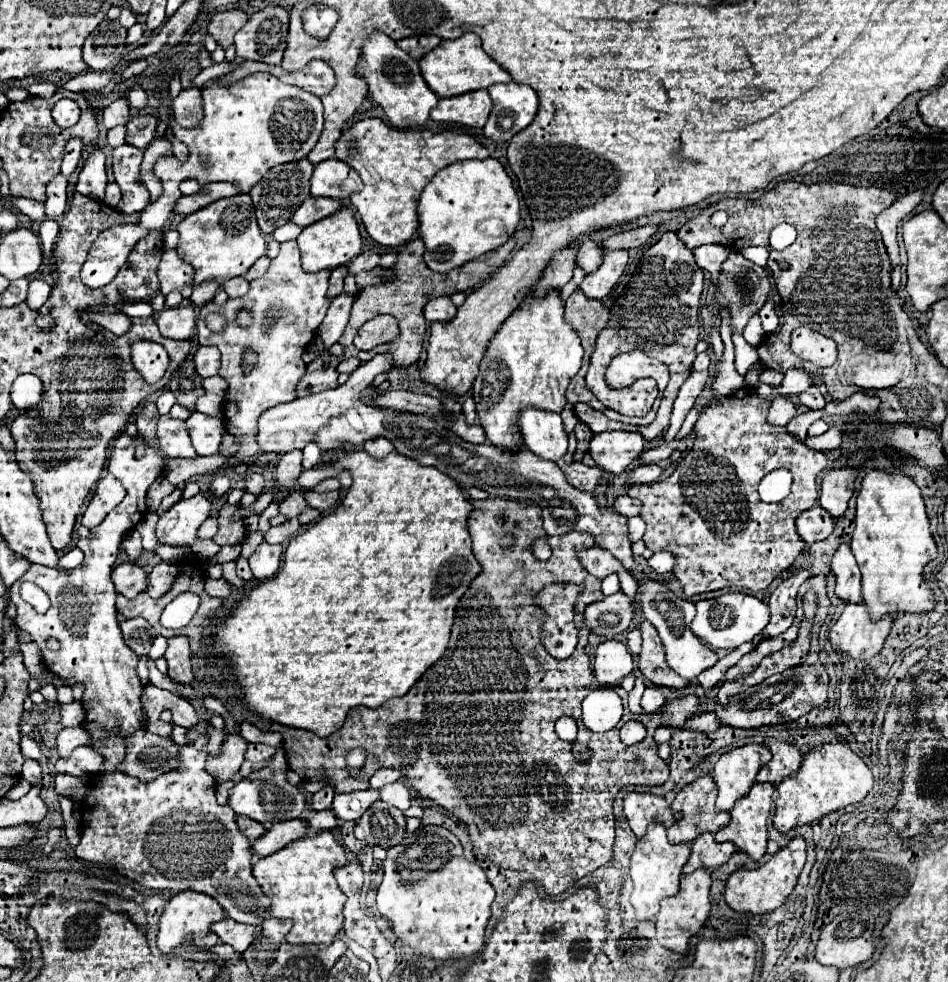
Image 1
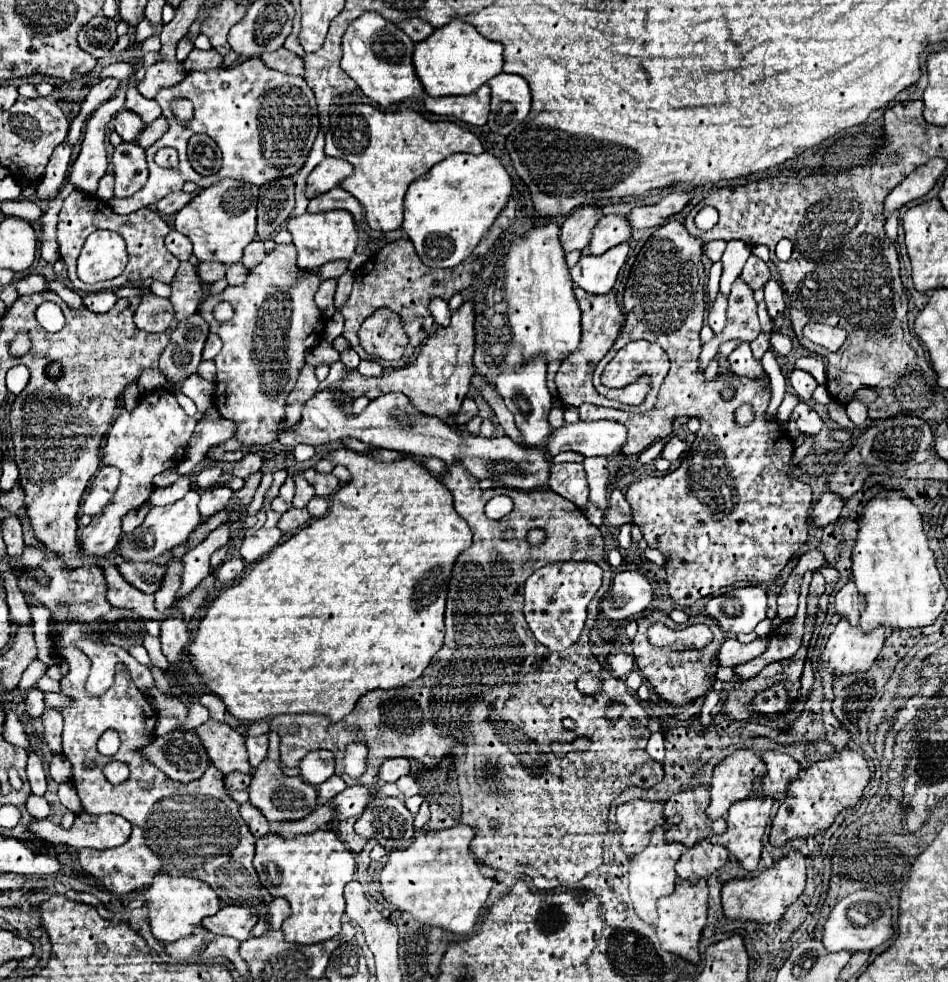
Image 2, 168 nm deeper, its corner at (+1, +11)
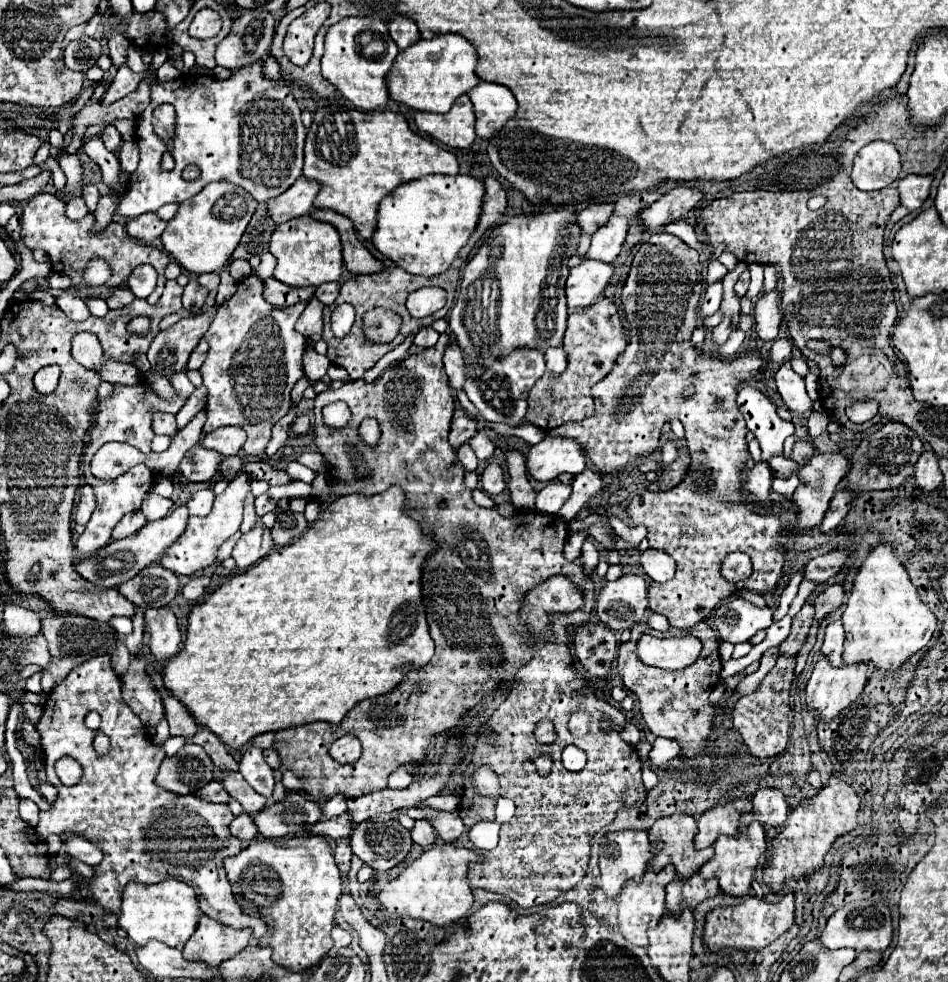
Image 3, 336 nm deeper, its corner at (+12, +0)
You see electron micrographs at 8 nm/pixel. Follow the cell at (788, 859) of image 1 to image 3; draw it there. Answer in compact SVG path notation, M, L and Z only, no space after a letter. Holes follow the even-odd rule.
M786 891L780 901L766 901L762 897L746 897L738 905L730 907L716 907L706 913L706 927L704 927L704 945L710 951L718 951L722 947L734 947L740 951L762 949L774 939L778 939L784 931L790 929L794 921L794 893Z

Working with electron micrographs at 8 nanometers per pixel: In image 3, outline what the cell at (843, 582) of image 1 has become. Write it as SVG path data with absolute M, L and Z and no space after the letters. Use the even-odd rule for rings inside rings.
M832 619L826 627L826 637L820 649L832 665L840 665L842 663L842 651L844 651L844 627L840 619Z

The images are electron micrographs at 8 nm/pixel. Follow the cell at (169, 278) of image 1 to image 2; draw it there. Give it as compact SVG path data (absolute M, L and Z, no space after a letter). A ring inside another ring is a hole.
M177 230L169 232L169 236L165 238L165 246L179 262L191 258L191 242L185 236L181 236Z

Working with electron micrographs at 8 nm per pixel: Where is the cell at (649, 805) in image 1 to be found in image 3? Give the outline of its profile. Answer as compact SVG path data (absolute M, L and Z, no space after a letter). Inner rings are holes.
M624 829L624 831L616 831L616 833L606 833L604 841L600 843L600 871L602 871L604 893L608 897L616 897L628 879L640 881L644 867L654 857L652 851L658 851L658 845L654 847L654 843L650 843L650 839L648 839L648 833L644 833L644 831Z

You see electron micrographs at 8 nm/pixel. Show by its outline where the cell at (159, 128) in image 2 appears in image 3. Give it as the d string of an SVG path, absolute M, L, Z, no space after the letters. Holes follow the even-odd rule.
M124 143L120 147L120 153L118 153L118 159L120 159L120 167L128 173L134 173L136 167L138 167L138 149L136 149L136 143Z

